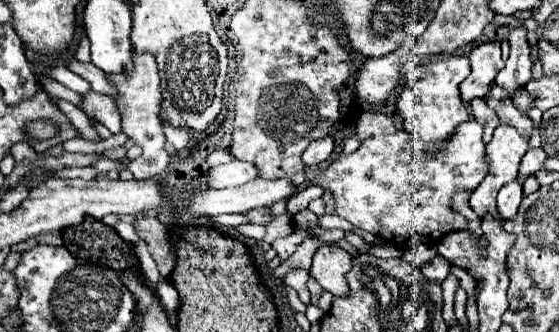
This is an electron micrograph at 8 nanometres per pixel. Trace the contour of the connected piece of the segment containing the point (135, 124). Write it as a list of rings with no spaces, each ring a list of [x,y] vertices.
[[[135,54],[133,56],[133,72],[125,74],[111,74],[109,82],[113,82],[119,90],[119,96],[115,98],[121,118],[123,118],[123,132],[131,136],[131,140],[143,148],[143,156],[133,160],[129,164],[129,170],[133,172],[135,180],[149,180],[163,176],[169,170],[169,154],[165,152],[165,134],[163,134],[163,122],[159,118],[161,112],[161,90],[159,90],[159,74],[157,74],[157,62],[153,54]]]

